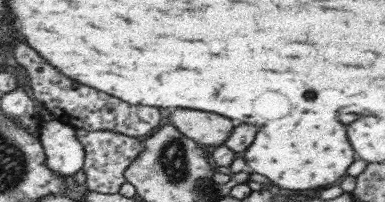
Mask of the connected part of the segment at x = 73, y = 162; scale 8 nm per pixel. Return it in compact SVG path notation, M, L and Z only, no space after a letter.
M54 118L44 121L40 130L47 164L64 177L75 177L85 166L85 146L80 142L75 127Z

